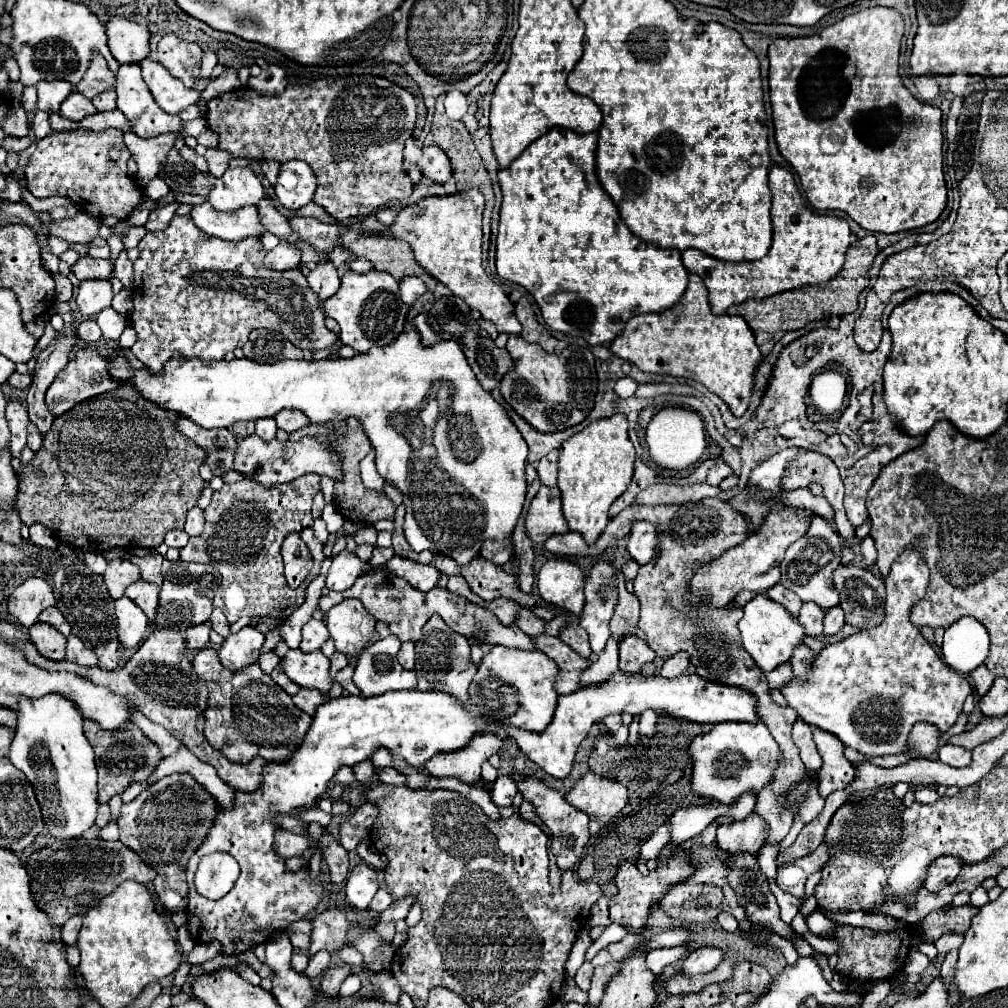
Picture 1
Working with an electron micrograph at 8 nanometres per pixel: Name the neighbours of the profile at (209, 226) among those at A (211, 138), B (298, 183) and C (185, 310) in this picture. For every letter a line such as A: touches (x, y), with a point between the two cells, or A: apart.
A: apart
B: apart
C: touches (218, 236)

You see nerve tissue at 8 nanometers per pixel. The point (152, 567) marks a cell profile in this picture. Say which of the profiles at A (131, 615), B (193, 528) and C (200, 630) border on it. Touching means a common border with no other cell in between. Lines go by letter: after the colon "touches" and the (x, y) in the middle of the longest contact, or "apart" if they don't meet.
A: apart
B: apart
C: apart

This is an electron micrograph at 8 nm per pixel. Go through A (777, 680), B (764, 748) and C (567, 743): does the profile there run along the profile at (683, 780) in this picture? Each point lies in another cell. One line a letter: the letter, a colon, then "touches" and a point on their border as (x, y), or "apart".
A: apart
B: touches (691, 765)
C: touches (684, 719)

